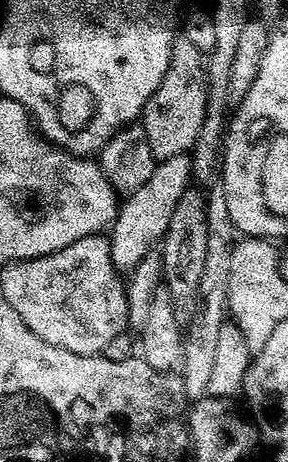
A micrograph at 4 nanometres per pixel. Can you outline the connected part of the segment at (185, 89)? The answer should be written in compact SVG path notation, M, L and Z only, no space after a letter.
M175 36L172 55L168 59L168 71L164 71L160 87L156 87L156 91L148 99L140 118L155 158L165 159L189 154L197 146L198 136L204 127L207 92L204 55L188 38Z

